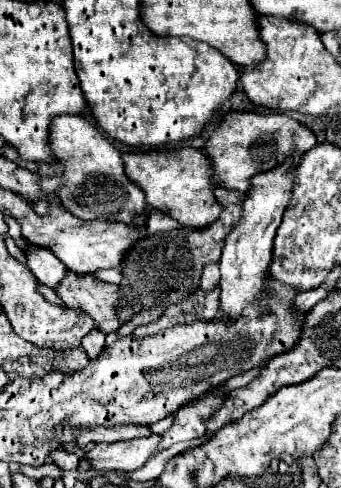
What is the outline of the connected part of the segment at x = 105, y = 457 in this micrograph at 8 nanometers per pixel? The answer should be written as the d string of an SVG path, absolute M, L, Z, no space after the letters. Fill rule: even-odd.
M160 435L140 437L132 441L96 443L82 459L96 471L134 471L140 469L158 447Z

